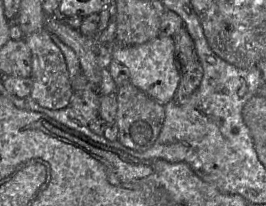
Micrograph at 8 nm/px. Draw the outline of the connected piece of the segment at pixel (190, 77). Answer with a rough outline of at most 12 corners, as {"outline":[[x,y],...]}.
{"outline":[[183,26],[174,35],[180,104],[198,88],[203,69]]}

